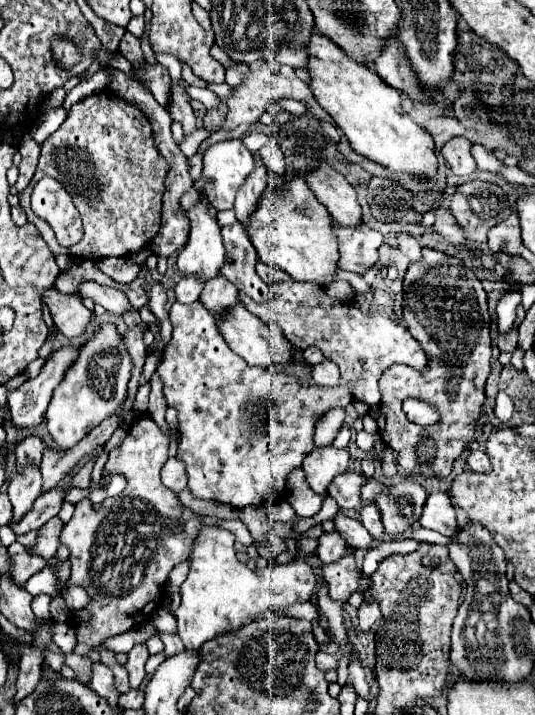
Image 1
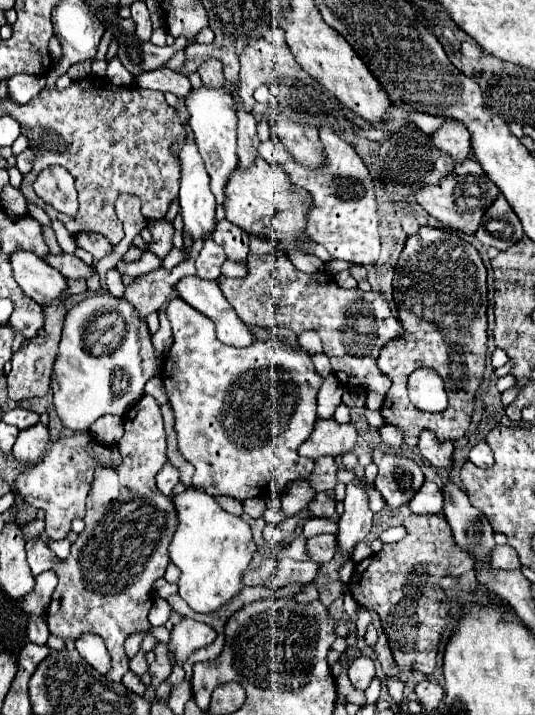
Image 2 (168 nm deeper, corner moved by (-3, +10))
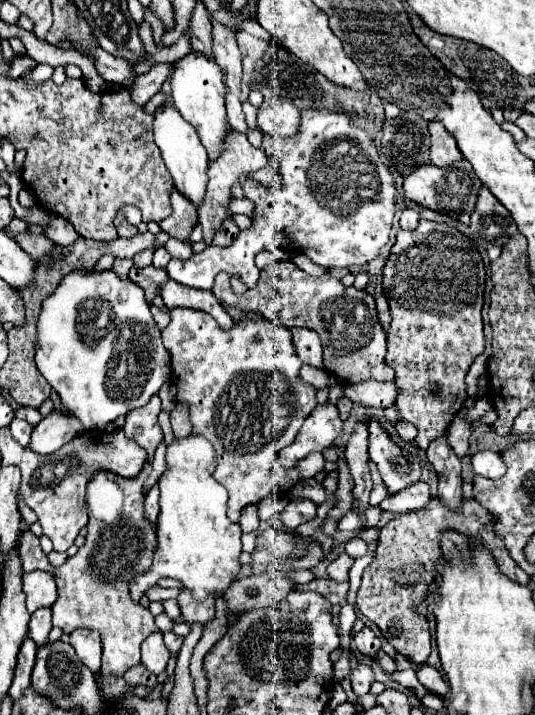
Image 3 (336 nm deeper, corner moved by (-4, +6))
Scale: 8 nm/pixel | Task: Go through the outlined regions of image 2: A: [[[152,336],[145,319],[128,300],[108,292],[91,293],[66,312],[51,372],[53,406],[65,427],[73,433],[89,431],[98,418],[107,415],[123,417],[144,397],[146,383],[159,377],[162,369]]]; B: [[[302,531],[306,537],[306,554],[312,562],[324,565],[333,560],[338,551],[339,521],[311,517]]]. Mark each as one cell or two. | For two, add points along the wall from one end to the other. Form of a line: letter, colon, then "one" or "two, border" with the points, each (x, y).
A: one
B: two, border (336, 536), (332, 533), (318, 533), (306, 538)

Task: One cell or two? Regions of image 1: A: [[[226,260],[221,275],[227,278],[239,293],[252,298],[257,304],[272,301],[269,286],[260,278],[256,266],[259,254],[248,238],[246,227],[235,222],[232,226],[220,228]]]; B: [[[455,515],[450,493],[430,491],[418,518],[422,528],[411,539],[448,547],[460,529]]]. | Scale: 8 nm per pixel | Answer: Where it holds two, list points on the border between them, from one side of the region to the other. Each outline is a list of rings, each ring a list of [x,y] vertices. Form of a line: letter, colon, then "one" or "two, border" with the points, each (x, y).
A: one
B: two, border (422, 528), (427, 527), (439, 531), (451, 539)

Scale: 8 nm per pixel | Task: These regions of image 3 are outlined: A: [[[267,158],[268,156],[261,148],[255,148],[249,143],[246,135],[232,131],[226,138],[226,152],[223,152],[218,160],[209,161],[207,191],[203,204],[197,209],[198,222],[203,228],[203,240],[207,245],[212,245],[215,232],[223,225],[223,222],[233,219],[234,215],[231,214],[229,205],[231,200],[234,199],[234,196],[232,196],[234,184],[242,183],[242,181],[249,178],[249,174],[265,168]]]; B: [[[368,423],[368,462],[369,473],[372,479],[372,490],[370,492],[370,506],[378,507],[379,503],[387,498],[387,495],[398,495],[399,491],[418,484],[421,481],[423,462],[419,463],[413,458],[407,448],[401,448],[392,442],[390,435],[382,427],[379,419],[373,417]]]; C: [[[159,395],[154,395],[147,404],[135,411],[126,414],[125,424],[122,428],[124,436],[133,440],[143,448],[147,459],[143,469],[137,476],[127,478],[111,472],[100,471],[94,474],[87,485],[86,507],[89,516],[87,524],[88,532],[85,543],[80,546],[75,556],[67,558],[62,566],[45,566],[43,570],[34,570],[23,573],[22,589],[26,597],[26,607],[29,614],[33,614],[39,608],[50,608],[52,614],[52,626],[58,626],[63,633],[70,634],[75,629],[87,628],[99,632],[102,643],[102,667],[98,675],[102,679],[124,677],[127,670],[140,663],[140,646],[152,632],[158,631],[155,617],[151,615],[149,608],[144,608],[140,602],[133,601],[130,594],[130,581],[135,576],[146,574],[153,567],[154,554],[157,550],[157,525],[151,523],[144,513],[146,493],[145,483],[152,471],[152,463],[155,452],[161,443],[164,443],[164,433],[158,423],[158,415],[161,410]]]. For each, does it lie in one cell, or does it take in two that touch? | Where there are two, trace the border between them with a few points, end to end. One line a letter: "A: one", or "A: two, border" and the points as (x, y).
A: one
B: two, border (370, 461), (375, 465), (379, 478), (383, 482), (388, 494)
C: two, border (43, 570), (56, 583), (57, 596), (50, 607)

